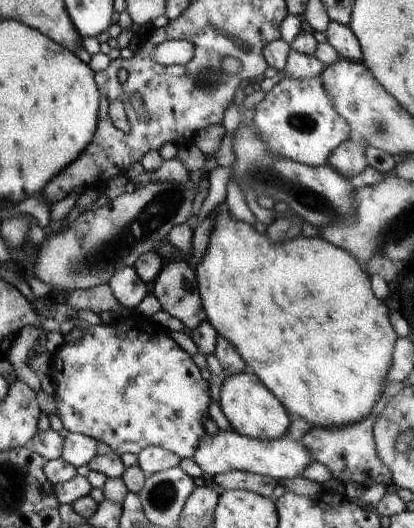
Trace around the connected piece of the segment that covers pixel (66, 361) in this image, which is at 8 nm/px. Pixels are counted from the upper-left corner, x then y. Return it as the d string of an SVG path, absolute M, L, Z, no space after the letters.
M127 316L118 317L111 323L101 325L90 325L84 330L81 342L79 344L64 343L50 356L50 371L48 375L56 384L54 400L56 401L56 415L61 419L65 430L69 433L79 433L92 436L99 442L105 442L111 450L118 455L125 452L129 454L139 454L147 447L159 447L169 452L177 454L180 459L191 458L198 447L199 441L207 434L201 421L202 416L209 416L208 404L210 403L209 383L206 380L206 374L201 371L193 362L189 353L186 353L177 342L166 334L165 330L156 326L151 320L141 321L139 324L133 324L133 318Z

